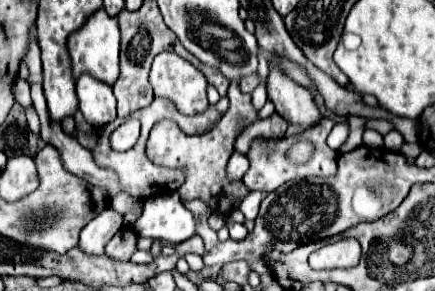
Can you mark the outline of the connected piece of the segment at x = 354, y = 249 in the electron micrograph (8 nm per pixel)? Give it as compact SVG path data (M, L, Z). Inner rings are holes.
M342 238L314 251L310 255L310 267L318 269L318 271L356 267L360 261L360 255L362 255L362 251L355 238Z

